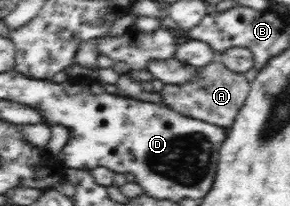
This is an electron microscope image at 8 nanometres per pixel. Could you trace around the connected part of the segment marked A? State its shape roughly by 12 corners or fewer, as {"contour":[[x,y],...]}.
{"contour":[[221,61],[164,84],[162,104],[227,130],[251,83]]}

